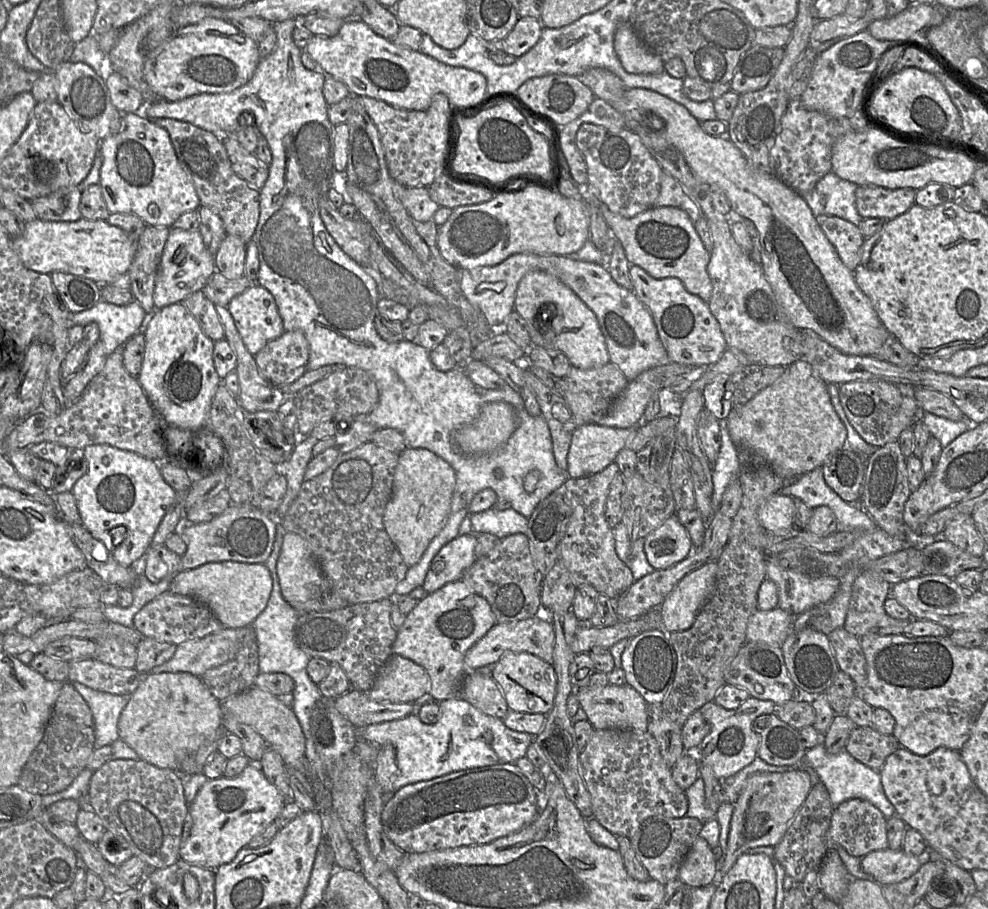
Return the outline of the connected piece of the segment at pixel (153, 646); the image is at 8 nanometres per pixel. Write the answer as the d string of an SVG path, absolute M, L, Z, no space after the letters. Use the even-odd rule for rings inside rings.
M144 637L137 646L135 669L141 674L148 674L154 667L170 660L176 649L176 644L158 642L152 638Z

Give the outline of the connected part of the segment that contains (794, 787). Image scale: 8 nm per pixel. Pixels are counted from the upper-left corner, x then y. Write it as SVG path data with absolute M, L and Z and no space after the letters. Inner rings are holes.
M804 770L752 774L734 803L724 863L719 870L716 870L712 884L718 887L738 857L749 849L777 845L811 788L810 776Z

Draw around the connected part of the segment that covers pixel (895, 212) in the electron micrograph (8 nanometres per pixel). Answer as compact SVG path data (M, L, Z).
M861 185L856 189L856 207L863 219L894 219L915 203L917 190L913 188L889 189L875 185Z

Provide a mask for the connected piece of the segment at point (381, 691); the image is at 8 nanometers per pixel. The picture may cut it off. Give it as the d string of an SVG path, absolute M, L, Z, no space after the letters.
M393 654L380 669L368 695L377 702L415 703L429 691L426 670L408 658Z

